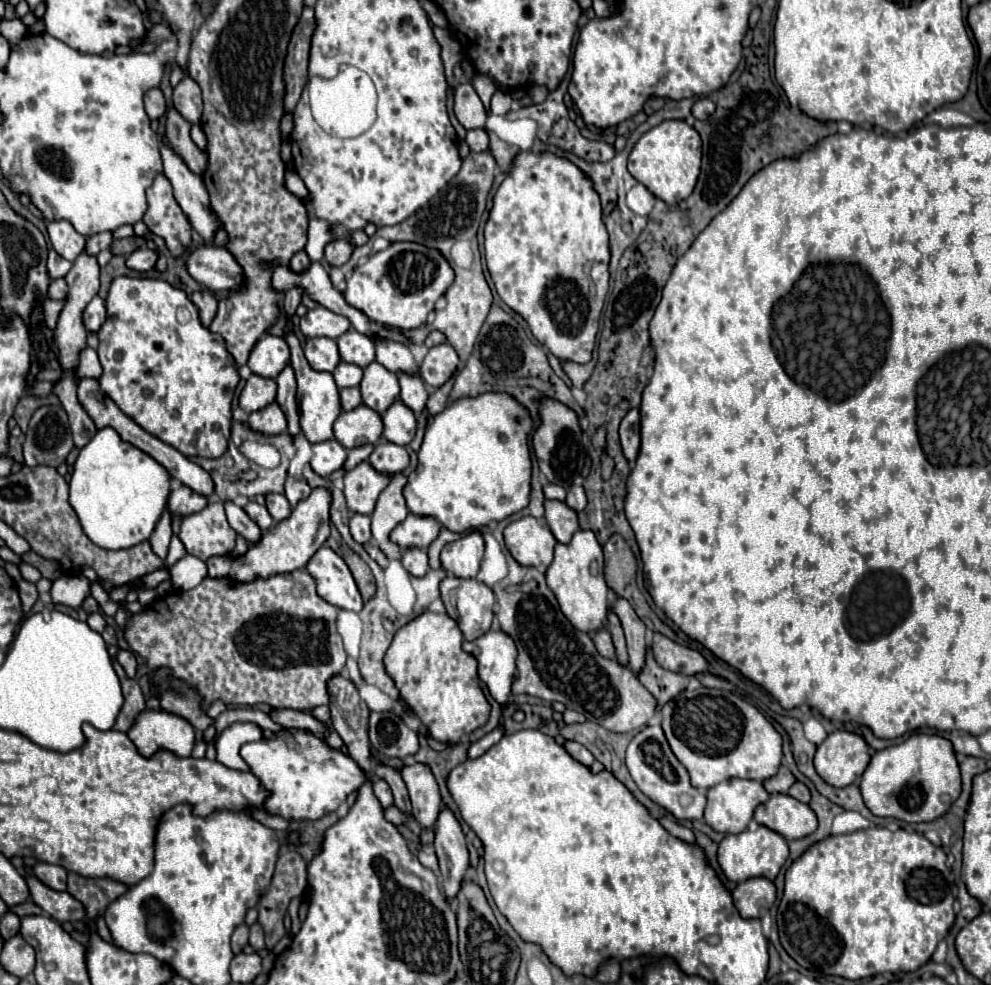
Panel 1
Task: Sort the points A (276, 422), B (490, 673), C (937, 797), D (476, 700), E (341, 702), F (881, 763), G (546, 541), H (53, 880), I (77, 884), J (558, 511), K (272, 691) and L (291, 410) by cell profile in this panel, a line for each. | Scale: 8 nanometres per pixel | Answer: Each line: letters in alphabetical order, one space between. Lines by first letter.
A
B
C F
D
E
G
H
I
J
K
L

